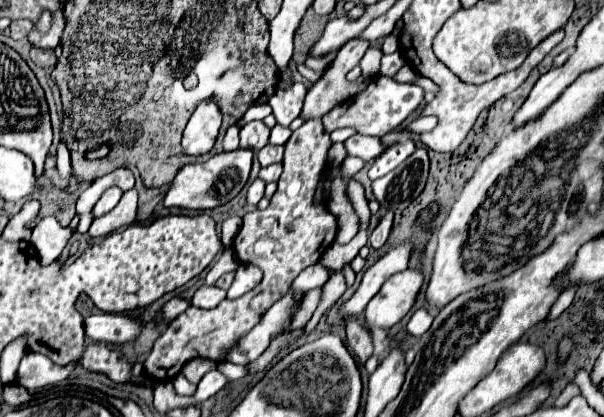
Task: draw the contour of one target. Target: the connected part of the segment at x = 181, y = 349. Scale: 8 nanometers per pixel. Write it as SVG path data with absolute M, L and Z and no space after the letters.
M319 118L307 120L299 130L291 134L285 144L285 158L283 158L283 174L277 182L277 192L273 194L269 206L265 210L255 210L243 216L243 226L233 240L237 252L243 252L243 262L263 268L263 280L241 298L229 300L225 298L215 308L197 308L189 306L183 314L179 314L169 328L155 340L149 358L145 360L145 374L153 380L167 382L179 374L181 366L195 358L209 358L209 360L223 360L223 356L239 342L241 336L249 334L253 326L261 320L263 312L287 292L295 276L319 262L325 248L331 246L337 222L335 216L327 210L325 204L311 204L315 194L315 184L319 176L323 176L327 150L331 146L329 134L323 130Z

